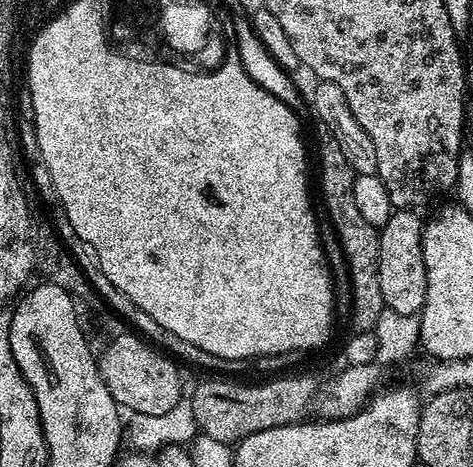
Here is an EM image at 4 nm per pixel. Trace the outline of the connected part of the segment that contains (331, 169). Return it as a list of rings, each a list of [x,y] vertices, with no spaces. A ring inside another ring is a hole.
[[[323,132],[321,134],[322,142],[318,145],[318,185],[316,181],[316,189],[322,192],[322,201],[326,204],[326,213],[325,216],[328,220],[334,224],[334,230],[336,231],[336,235],[340,239],[340,247],[344,251],[344,259],[346,260],[346,266],[348,267],[348,271],[350,272],[350,299],[348,302],[348,308],[350,308],[350,317],[354,320],[353,328],[358,331],[370,331],[373,330],[374,324],[376,323],[376,319],[380,319],[380,315],[383,311],[382,304],[382,296],[380,295],[380,275],[378,274],[378,264],[380,263],[380,239],[378,238],[378,230],[379,226],[373,225],[372,223],[367,223],[364,220],[364,215],[360,215],[360,211],[356,207],[356,195],[352,195],[352,187],[354,186],[355,179],[355,171],[352,167],[352,163],[348,163],[348,159],[344,159],[344,151],[342,150],[342,144],[336,140],[331,133]]]

